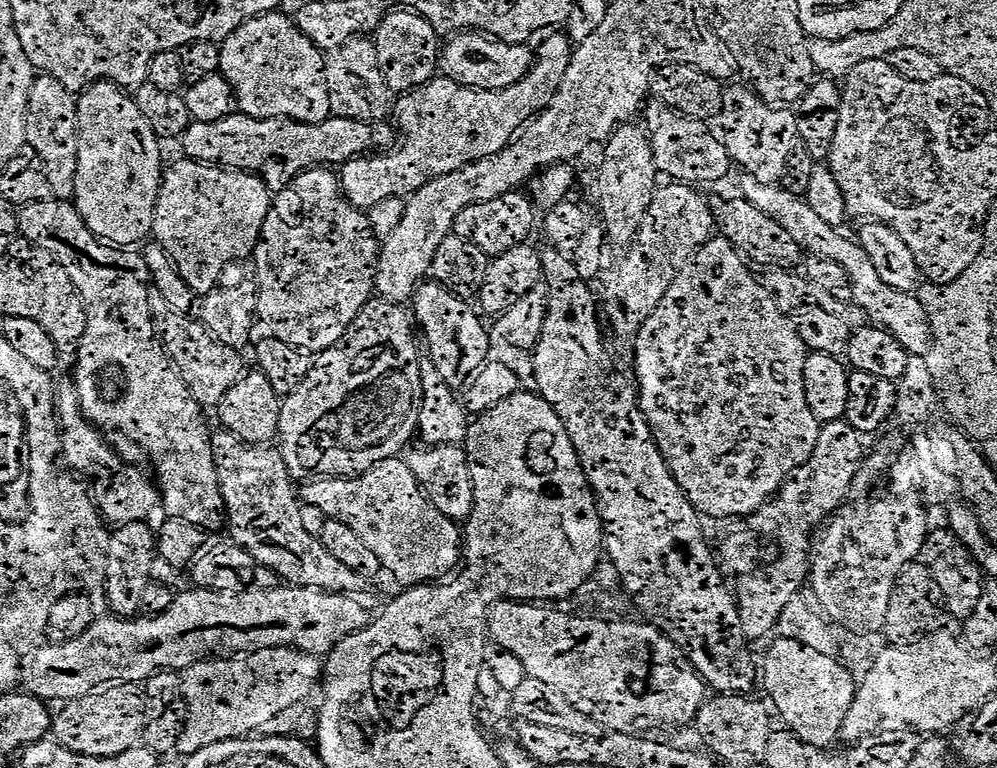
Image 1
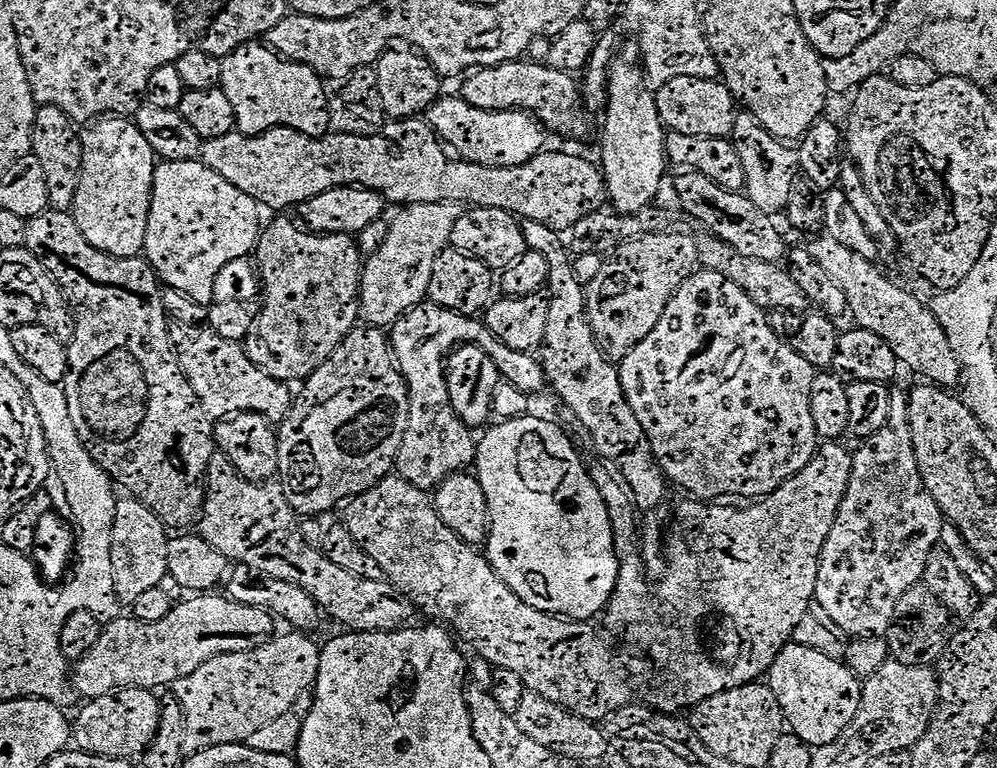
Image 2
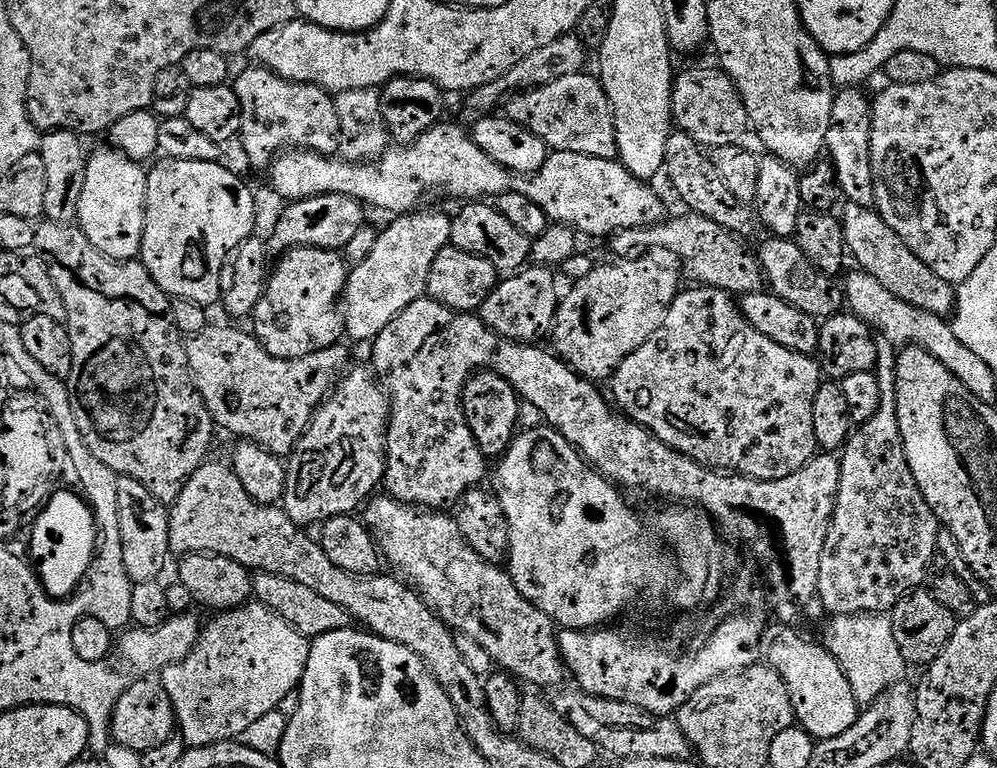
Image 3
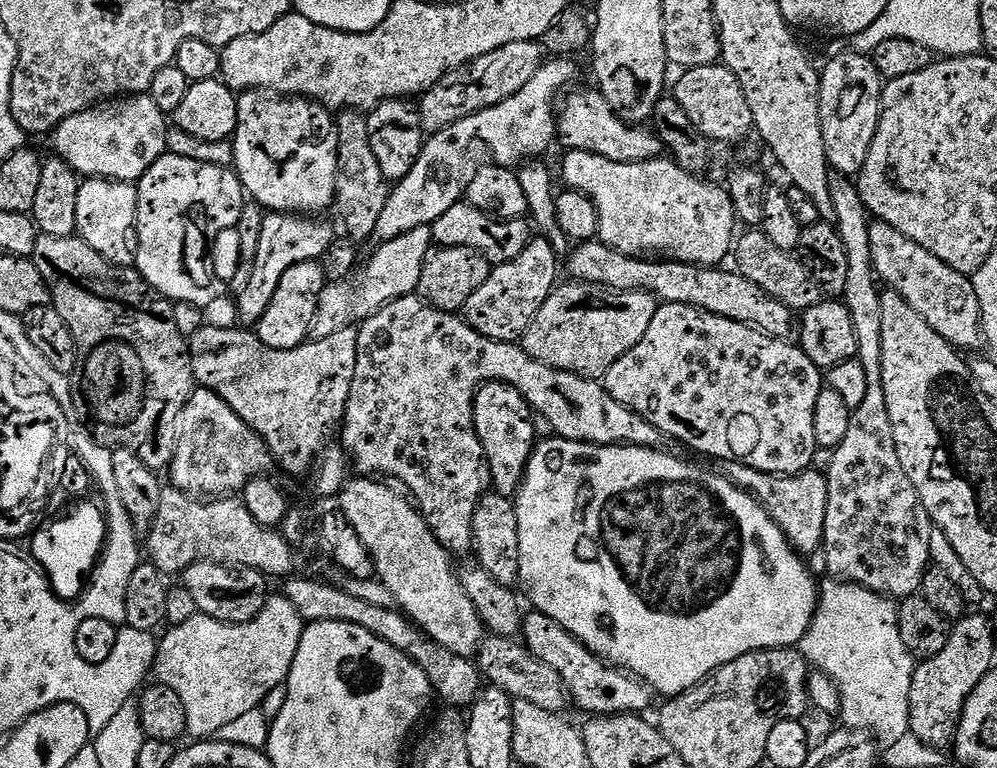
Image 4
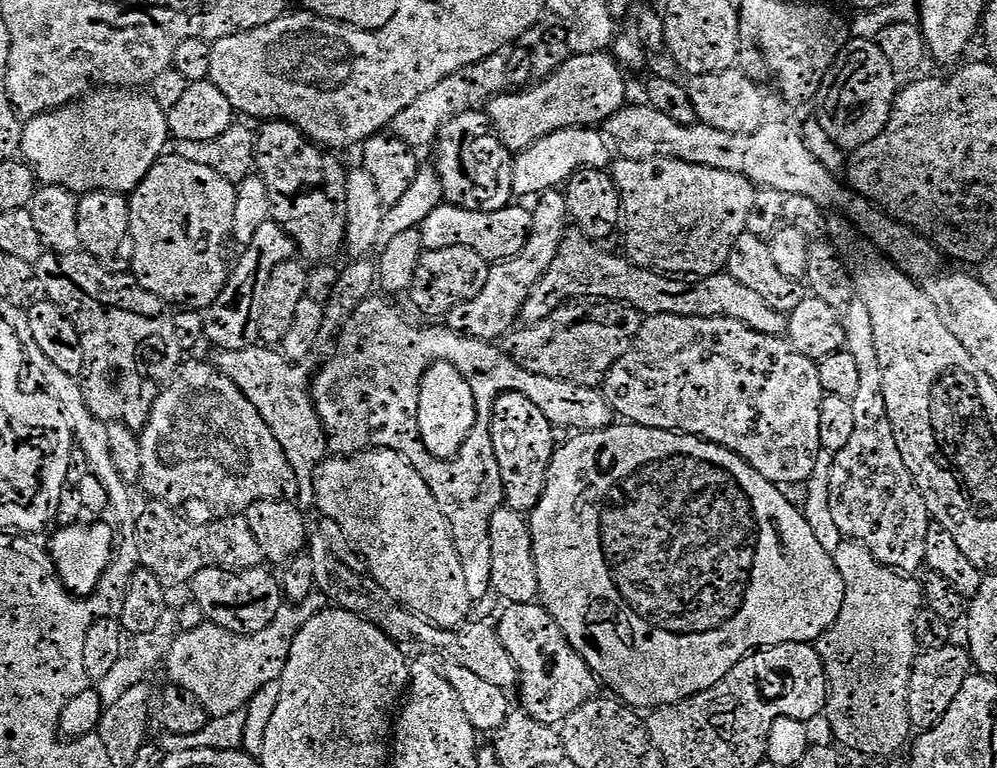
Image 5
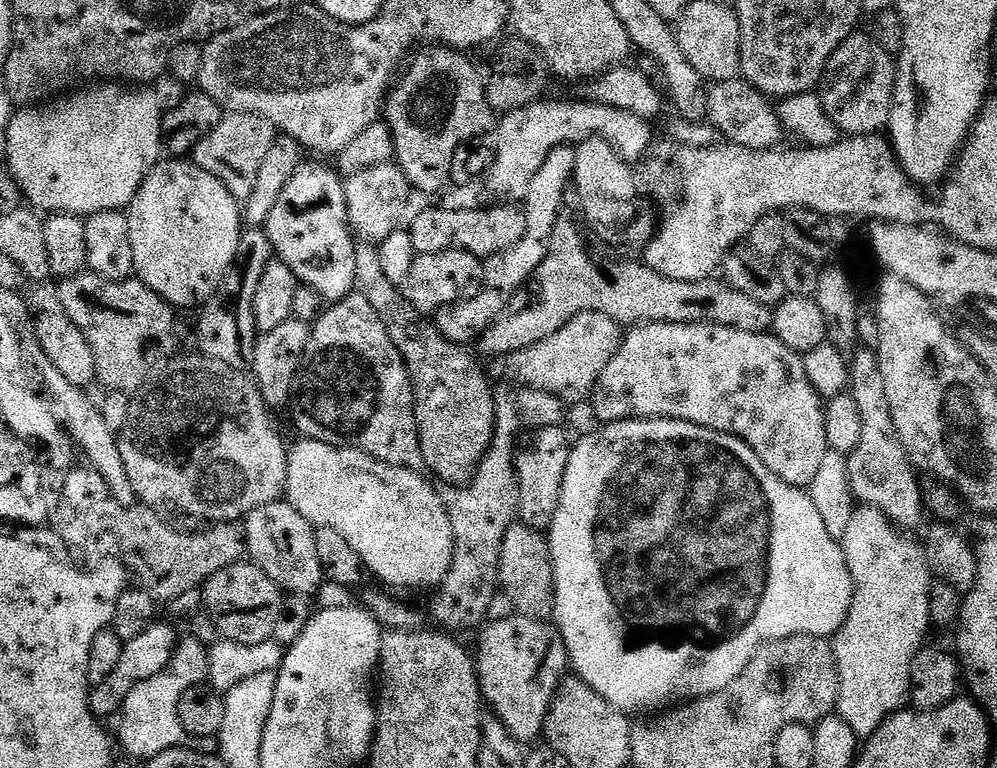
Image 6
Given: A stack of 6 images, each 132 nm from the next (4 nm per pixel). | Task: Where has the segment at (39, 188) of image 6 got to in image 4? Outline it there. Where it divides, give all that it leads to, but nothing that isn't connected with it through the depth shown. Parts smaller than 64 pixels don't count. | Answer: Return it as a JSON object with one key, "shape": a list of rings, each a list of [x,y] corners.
{"shape":[[[133,94],[119,98],[108,98],[92,105],[70,118],[66,118],[51,133],[50,139],[56,147],[55,155],[65,160],[73,170],[84,178],[103,178],[138,182],[154,166],[159,156],[168,152],[169,121],[164,121],[164,112],[152,94]]]}

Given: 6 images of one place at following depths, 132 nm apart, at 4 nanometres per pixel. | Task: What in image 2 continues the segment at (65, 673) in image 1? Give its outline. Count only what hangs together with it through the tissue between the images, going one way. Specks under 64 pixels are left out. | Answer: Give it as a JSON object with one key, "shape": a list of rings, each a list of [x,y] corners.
{"shape":[[[192,594],[184,599],[188,600],[177,603],[166,614],[166,618],[153,624],[143,624],[135,618],[119,618],[109,623],[101,631],[94,647],[83,658],[75,661],[70,672],[71,687],[76,687],[77,694],[84,696],[85,701],[110,696],[118,688],[161,690],[167,684],[168,687],[175,685],[176,681],[194,674],[194,670],[198,670],[198,666],[207,660],[214,660],[225,652],[247,652],[261,643],[260,635],[264,632],[266,619],[264,611],[238,604],[224,594]]]}

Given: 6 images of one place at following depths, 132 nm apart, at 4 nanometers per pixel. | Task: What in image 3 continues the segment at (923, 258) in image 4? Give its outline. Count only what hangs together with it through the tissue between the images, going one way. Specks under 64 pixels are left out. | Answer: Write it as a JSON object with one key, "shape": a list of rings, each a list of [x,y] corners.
{"shape":[[[845,203],[840,213],[844,245],[847,253],[856,260],[861,271],[870,274],[889,290],[890,294],[934,313],[947,317],[955,309],[955,289],[948,281],[938,279],[937,275],[900,238],[886,226],[875,209],[867,209]]]}

